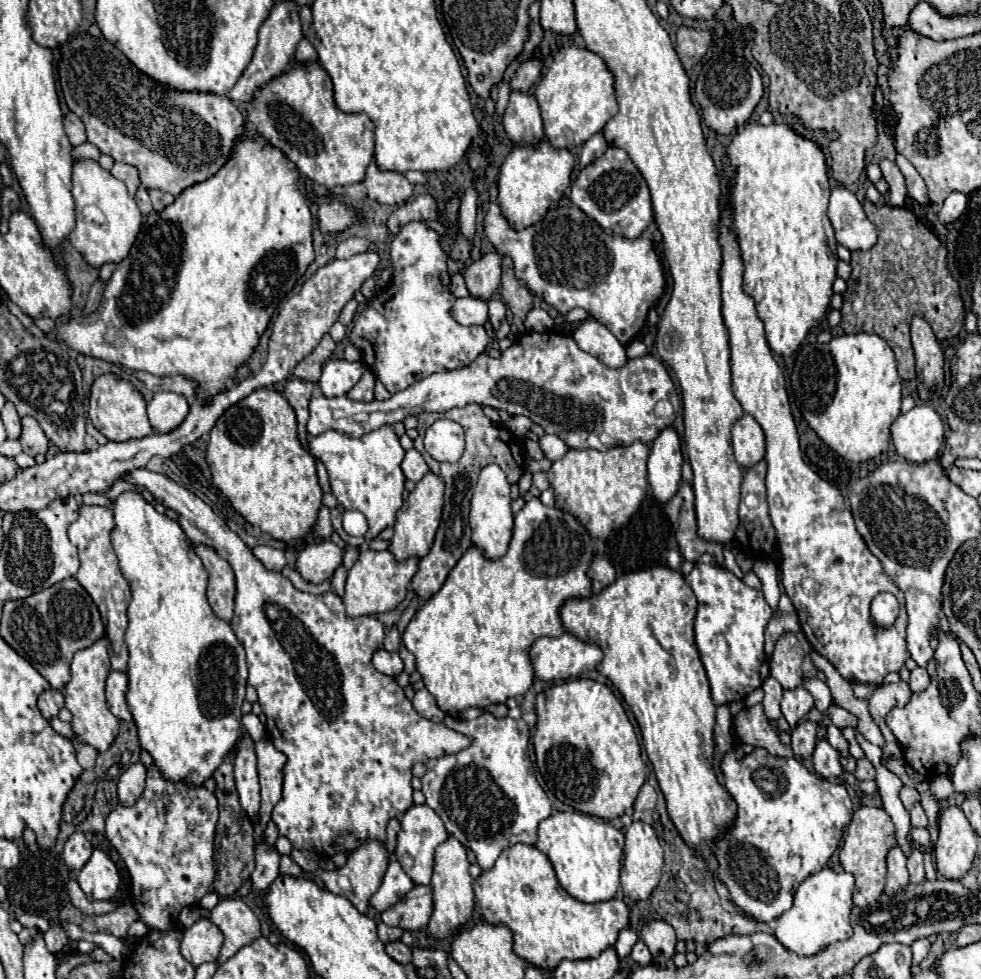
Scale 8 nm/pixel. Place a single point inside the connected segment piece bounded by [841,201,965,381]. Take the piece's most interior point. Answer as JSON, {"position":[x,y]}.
{"position":[905,273]}

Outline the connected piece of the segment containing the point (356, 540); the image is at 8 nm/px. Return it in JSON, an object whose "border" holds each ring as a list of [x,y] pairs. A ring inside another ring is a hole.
{"border":[[[381,427],[369,435],[361,435],[359,439],[347,437],[339,431],[325,431],[325,435],[317,435],[309,439],[309,453],[323,461],[329,471],[331,493],[337,499],[337,507],[331,509],[331,523],[335,533],[349,545],[359,547],[369,543],[377,537],[385,527],[395,525],[395,513],[401,509],[403,503],[403,487],[405,475],[401,471],[403,461],[403,447],[399,445],[399,437],[395,435],[393,427]],[[345,511],[361,511],[367,517],[369,531],[363,537],[351,537],[341,527],[341,515]]]}

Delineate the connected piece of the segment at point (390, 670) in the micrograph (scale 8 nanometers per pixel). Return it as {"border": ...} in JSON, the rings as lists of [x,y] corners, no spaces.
{"border":[[[385,649],[377,651],[377,655],[373,655],[373,665],[377,667],[377,671],[381,671],[389,677],[397,677],[403,671],[403,661],[397,651],[393,651],[393,653],[389,653]]]}

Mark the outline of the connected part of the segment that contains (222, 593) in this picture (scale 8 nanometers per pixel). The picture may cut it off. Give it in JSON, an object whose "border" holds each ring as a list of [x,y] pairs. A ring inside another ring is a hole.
{"border":[[[193,545],[193,551],[203,561],[203,567],[209,575],[207,599],[213,613],[219,619],[231,621],[233,617],[233,597],[235,597],[235,577],[231,565],[217,555],[215,549],[207,545]]]}

